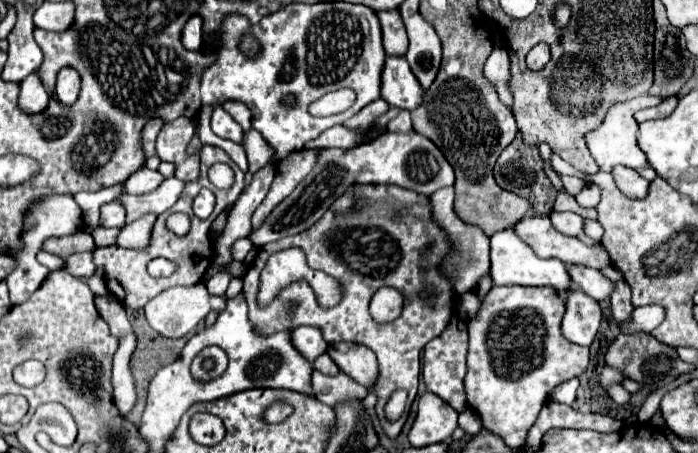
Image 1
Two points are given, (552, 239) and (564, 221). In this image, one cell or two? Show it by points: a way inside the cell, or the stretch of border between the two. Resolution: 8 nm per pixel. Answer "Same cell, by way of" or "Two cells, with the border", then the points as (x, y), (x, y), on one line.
Two cells, with the border (549, 215), (554, 228), (562, 232), (562, 234), (576, 237), (587, 244), (587, 246), (596, 246), (600, 243)

